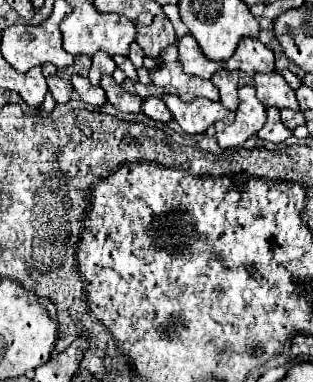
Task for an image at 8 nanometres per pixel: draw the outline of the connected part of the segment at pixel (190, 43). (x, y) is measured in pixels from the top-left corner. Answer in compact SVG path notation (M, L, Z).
M186 34L182 38L176 40L178 44L178 60L182 64L182 68L192 74L192 76L202 76L202 78L210 78L216 70L224 68L224 62L214 62L214 60L208 60L202 50L198 48L196 40Z

